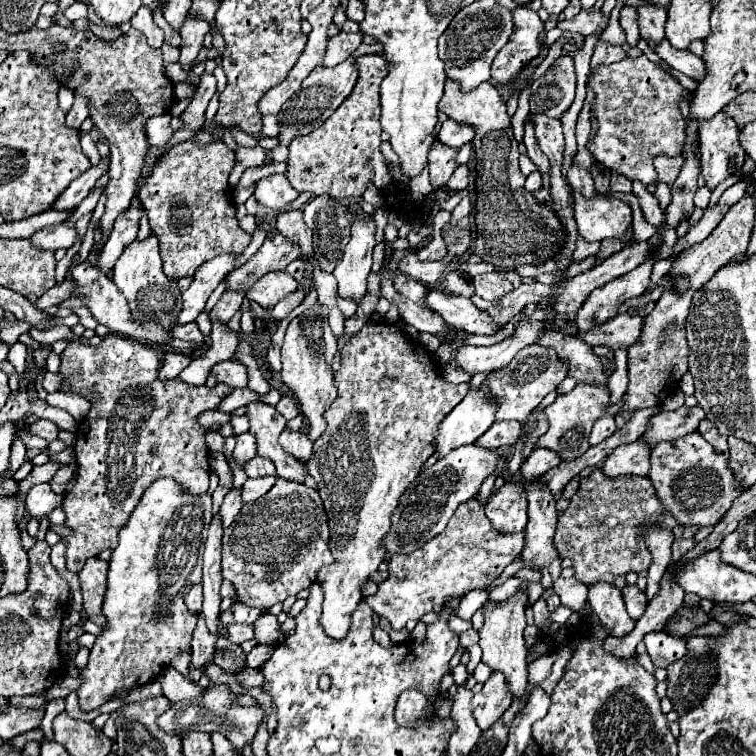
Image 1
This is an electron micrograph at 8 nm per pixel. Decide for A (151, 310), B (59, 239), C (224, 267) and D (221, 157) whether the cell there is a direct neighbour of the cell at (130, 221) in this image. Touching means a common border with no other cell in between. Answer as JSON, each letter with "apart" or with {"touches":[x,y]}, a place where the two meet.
{"A":{"touches":[122,251]},"B":"apart","C":"apart","D":{"touches":[139,199]}}

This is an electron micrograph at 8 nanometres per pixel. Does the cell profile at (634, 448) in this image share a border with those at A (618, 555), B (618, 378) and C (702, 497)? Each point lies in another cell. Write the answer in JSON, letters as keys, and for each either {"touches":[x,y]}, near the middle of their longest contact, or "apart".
{"A":{"touches":[621,474]},"B":"apart","C":{"touches":[649,461]}}

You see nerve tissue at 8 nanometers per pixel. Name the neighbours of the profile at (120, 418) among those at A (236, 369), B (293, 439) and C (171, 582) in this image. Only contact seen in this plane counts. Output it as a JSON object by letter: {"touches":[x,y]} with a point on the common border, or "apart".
{"A":{"touches":[225,384]},"B":"apart","C":{"touches":[142,495]}}

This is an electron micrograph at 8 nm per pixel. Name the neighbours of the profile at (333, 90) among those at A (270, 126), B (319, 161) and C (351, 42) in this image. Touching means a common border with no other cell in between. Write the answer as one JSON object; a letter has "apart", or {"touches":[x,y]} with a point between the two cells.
{"A":{"touches":[279,124]},"B":{"touches":[337,108]},"C":{"touches":[337,64]}}

